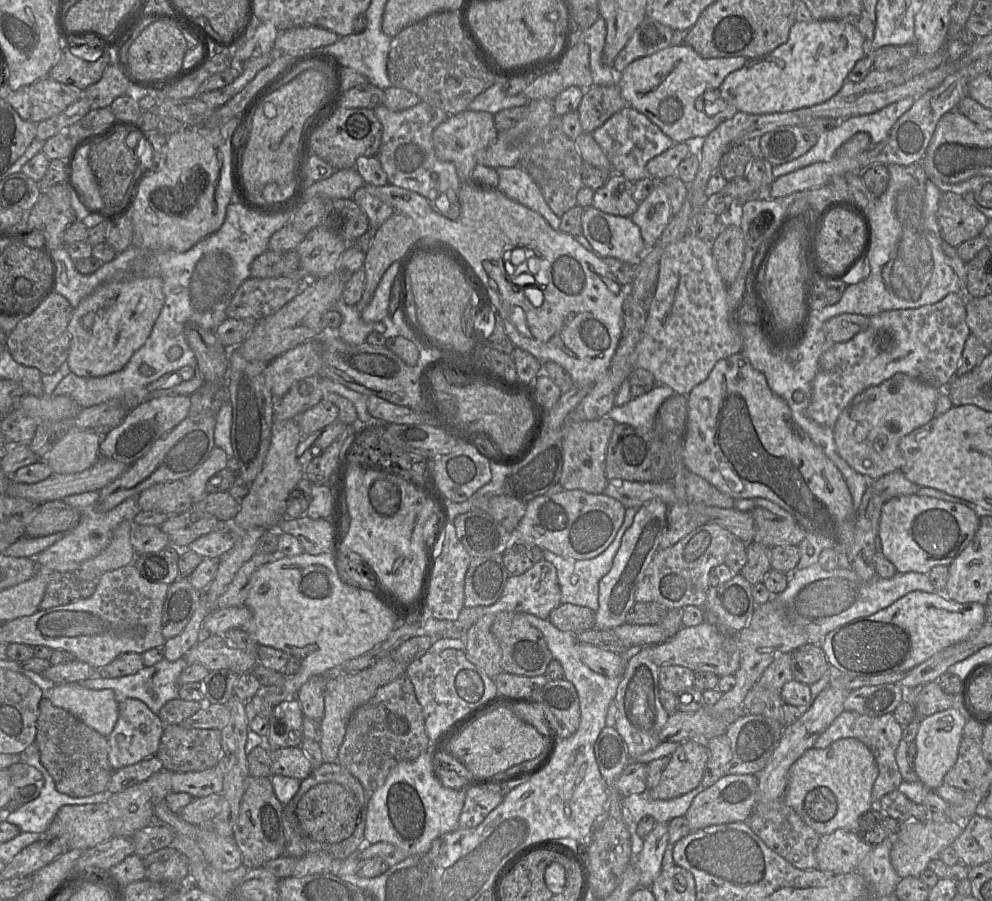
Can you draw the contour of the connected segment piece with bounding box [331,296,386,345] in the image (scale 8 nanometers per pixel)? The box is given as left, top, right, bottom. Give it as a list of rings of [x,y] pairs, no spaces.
[[[342,296],[339,300],[336,301],[336,303],[334,304],[334,308],[331,309],[336,309],[342,317],[342,322],[337,329],[337,336],[347,344],[350,345],[363,344],[366,342],[366,338],[371,332],[378,332],[380,334],[383,334],[386,330],[385,324],[382,321],[371,323],[364,322],[361,318],[360,312],[355,307],[355,305],[346,304],[342,300]]]

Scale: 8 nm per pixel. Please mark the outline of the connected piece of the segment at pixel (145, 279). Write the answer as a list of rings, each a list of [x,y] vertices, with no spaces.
[[[136,276],[100,285],[73,309],[68,324],[71,373],[94,378],[120,371],[150,336],[164,304],[159,276]]]

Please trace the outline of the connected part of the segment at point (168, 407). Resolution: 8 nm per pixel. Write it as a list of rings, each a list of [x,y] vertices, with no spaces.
[[[163,396],[144,401],[131,409],[122,423],[103,436],[100,444],[100,456],[110,458],[131,466],[148,453],[153,444],[167,435],[190,414],[190,396]]]

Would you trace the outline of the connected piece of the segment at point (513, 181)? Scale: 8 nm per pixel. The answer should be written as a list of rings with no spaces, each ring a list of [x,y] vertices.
[[[498,167],[496,170],[499,177],[497,190],[509,199],[539,213],[554,230],[560,230],[561,217],[554,214],[539,186],[522,167]]]

